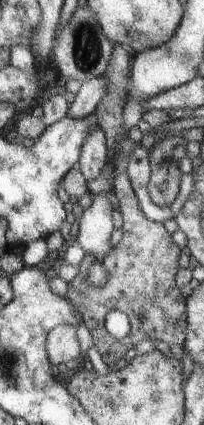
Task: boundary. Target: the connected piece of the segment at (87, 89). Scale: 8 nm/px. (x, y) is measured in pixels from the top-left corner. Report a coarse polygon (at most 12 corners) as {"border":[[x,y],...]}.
{"border":[[103,77],[86,80],[69,109],[71,118],[96,112],[107,91]]}

